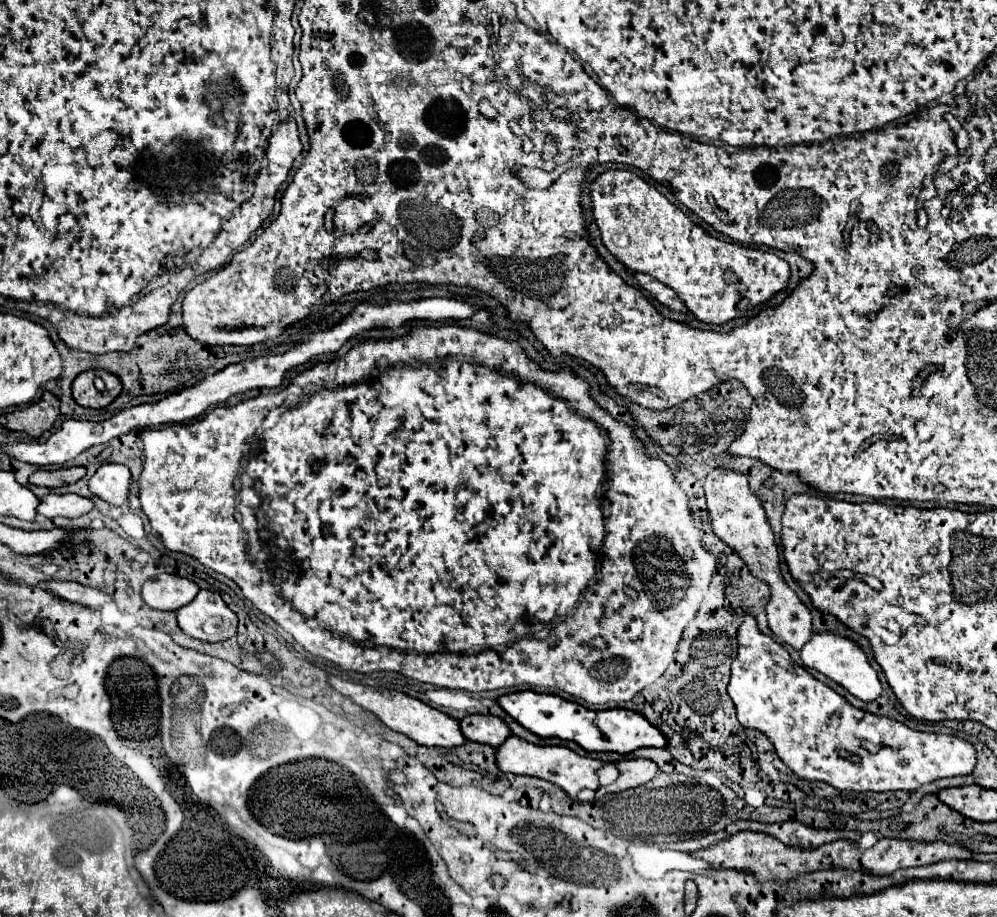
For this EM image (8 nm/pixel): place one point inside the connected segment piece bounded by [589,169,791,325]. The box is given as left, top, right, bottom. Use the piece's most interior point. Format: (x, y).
(719, 282)

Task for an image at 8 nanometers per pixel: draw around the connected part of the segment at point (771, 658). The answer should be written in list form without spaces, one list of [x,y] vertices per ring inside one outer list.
[[[745,615],[745,621],[737,633],[737,641],[739,653],[731,663],[729,681],[729,695],[737,707],[737,719],[743,727],[765,733],[773,741],[779,759],[795,775],[809,781],[825,781],[841,791],[915,791],[935,779],[969,775],[973,771],[977,759],[975,747],[969,741],[963,741],[955,735],[913,731],[895,719],[865,713],[849,705],[831,687],[811,677],[807,669],[799,665],[785,669],[783,663],[791,663],[787,649],[775,643],[771,637],[763,635],[751,615]]]

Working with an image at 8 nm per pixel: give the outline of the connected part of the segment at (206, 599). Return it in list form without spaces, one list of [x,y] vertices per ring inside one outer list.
[[[201,589],[189,605],[177,609],[177,623],[185,635],[201,641],[223,641],[233,637],[237,631],[237,615],[225,605],[219,593],[205,589]]]

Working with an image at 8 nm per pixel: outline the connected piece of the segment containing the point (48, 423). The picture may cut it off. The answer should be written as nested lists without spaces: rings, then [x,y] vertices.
[[[49,391],[43,393],[39,403],[33,403],[25,409],[17,409],[7,415],[9,431],[23,431],[31,437],[41,437],[45,431],[51,431],[59,415],[59,399]]]

